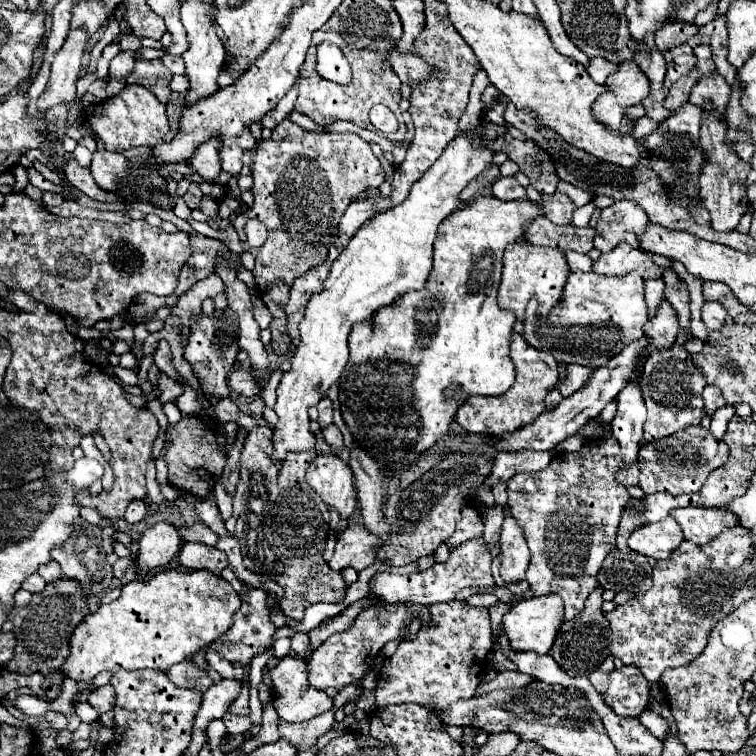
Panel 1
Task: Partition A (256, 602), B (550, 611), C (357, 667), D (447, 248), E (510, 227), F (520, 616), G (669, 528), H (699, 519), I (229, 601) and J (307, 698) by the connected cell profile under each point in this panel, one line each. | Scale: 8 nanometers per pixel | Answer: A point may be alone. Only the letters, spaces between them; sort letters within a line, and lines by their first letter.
A
B F
C
D E
G
H
I
J

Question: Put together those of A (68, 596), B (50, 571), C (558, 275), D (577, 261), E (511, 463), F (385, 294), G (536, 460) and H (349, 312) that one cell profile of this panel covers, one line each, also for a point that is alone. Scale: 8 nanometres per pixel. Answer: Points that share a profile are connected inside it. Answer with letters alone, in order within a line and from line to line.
A
B
C
D
E G
F H

